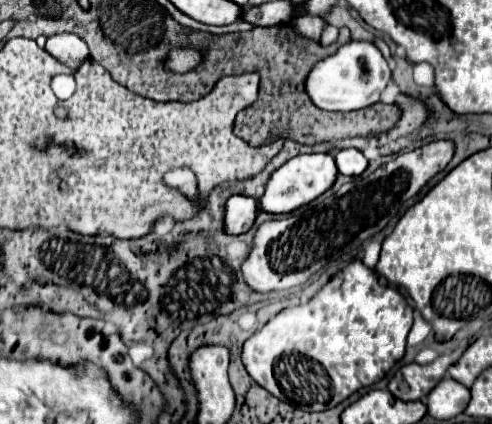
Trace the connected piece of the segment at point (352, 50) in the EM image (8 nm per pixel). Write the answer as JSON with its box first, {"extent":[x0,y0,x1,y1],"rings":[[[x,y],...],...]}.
{"extent":[305,40,391,112],"rings":[[[351,40],[341,46],[335,54],[323,58],[309,70],[305,78],[305,92],[309,92],[311,102],[329,112],[351,112],[373,106],[379,102],[379,94],[391,80],[391,70],[387,60],[381,56],[377,46],[363,40]]]}

